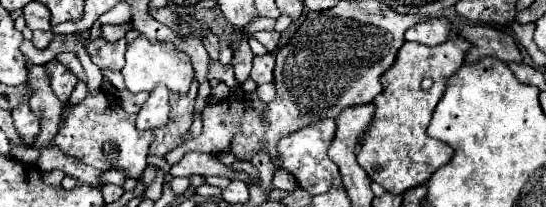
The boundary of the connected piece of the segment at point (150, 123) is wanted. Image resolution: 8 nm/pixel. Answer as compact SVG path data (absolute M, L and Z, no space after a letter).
M159 83L149 99L145 101L145 105L141 107L139 115L137 115L137 127L139 129L155 129L155 127L161 127L167 123L169 119L169 89Z

